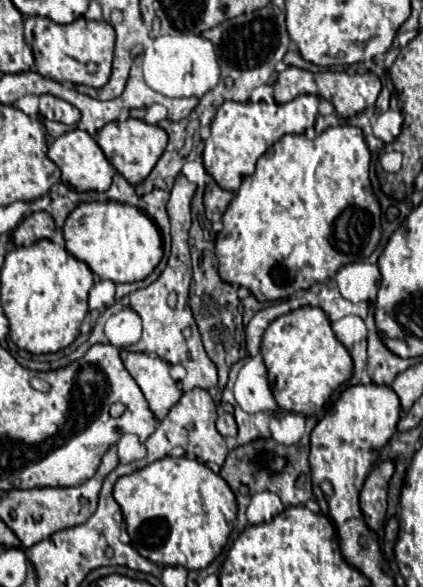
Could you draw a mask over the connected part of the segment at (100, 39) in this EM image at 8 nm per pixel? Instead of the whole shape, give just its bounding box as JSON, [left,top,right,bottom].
[25,16,115,88]

